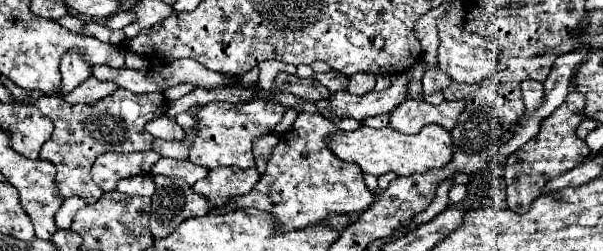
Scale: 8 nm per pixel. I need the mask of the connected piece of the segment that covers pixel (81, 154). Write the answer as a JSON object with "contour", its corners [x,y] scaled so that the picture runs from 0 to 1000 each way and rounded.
{"contour":[[[192,355],[182,386],[172,386],[169,402],[156,418],[116,418],[103,386],[43,386],[46,418],[56,418],[66,434],[76,466],[86,474],[90,522],[85,550],[70,578],[66,633],[80,633],[93,657],[93,737],[106,793],[129,777],[139,785],[143,809],[163,801],[172,761],[153,721],[149,673],[163,618],[176,602],[199,602],[199,610],[219,610],[219,602],[242,602],[252,594],[255,546],[239,514],[239,498],[259,466],[269,466],[275,442],[275,394],[269,371],[249,371],[249,378],[222,378],[206,355]]]}

